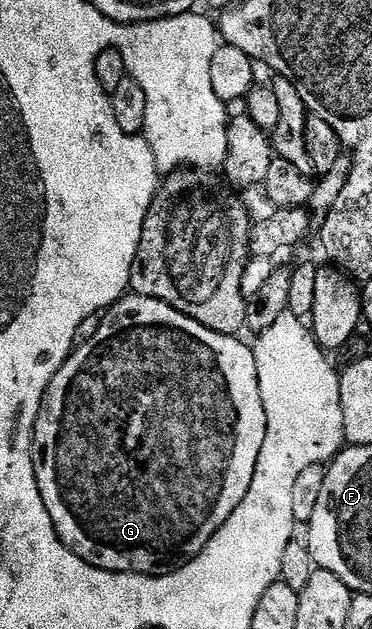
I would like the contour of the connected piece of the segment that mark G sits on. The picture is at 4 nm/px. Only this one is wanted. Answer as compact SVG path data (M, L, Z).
M133 293L121 298L103 315L100 326L73 349L64 362L64 367L52 377L32 433L32 459L36 465L38 488L42 492L46 512L50 512L56 535L60 537L62 544L66 544L66 548L86 560L86 564L115 574L157 575L201 554L206 544L223 531L226 520L230 520L238 504L242 504L254 480L258 456L266 440L268 421L266 408L262 404L256 355L249 343L247 346L240 340L239 337L219 334L198 324L170 304Z

